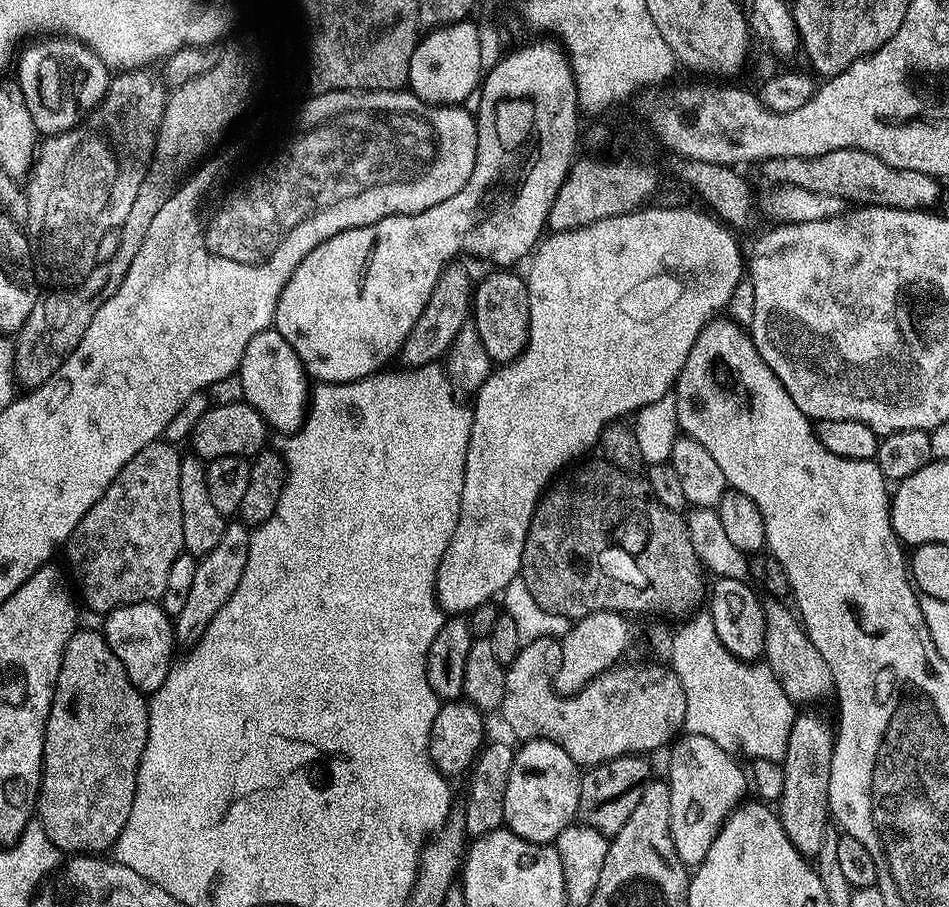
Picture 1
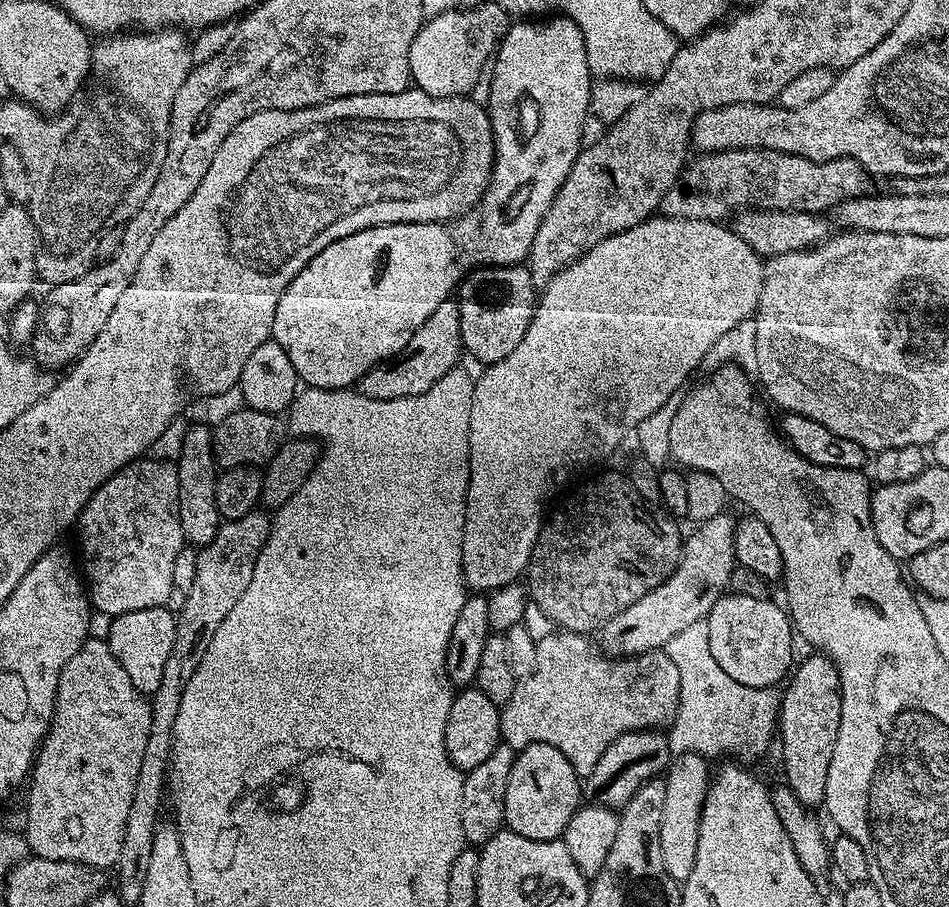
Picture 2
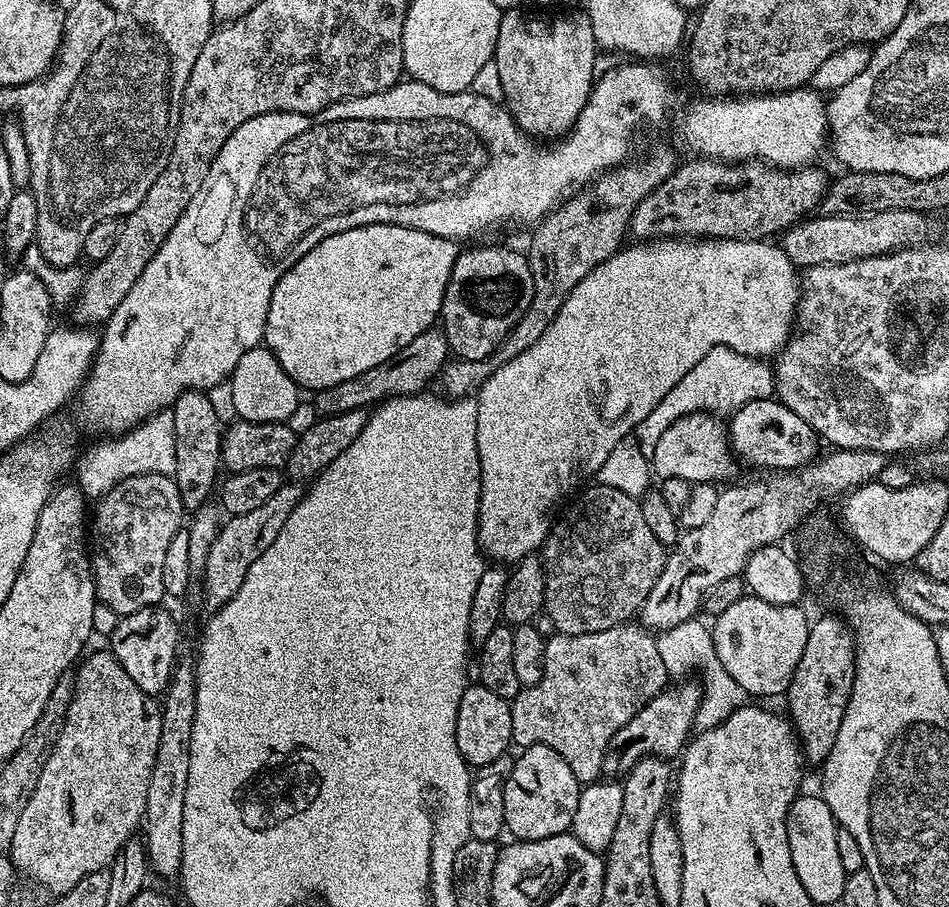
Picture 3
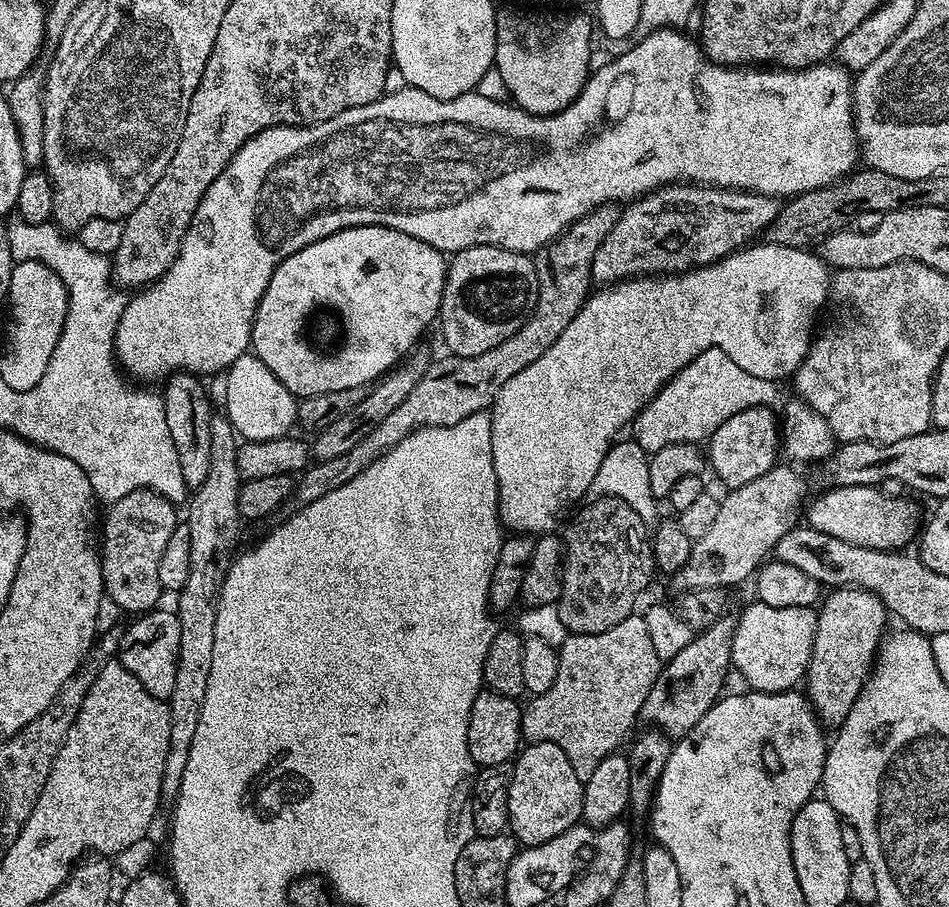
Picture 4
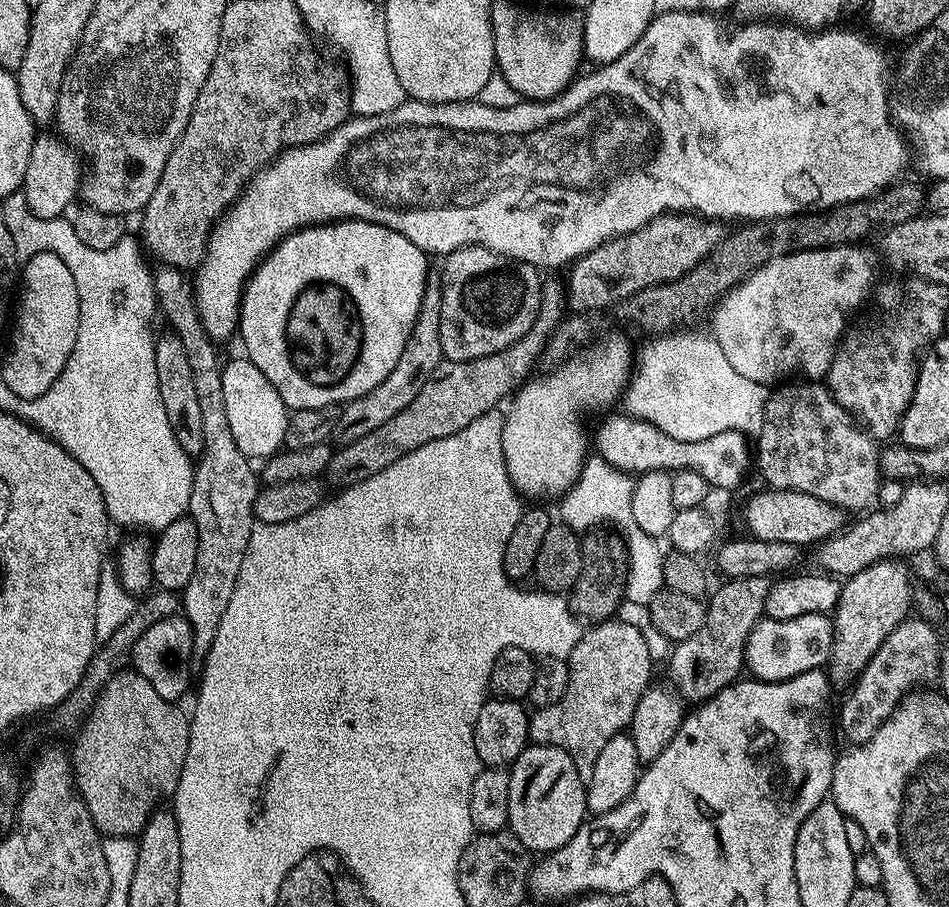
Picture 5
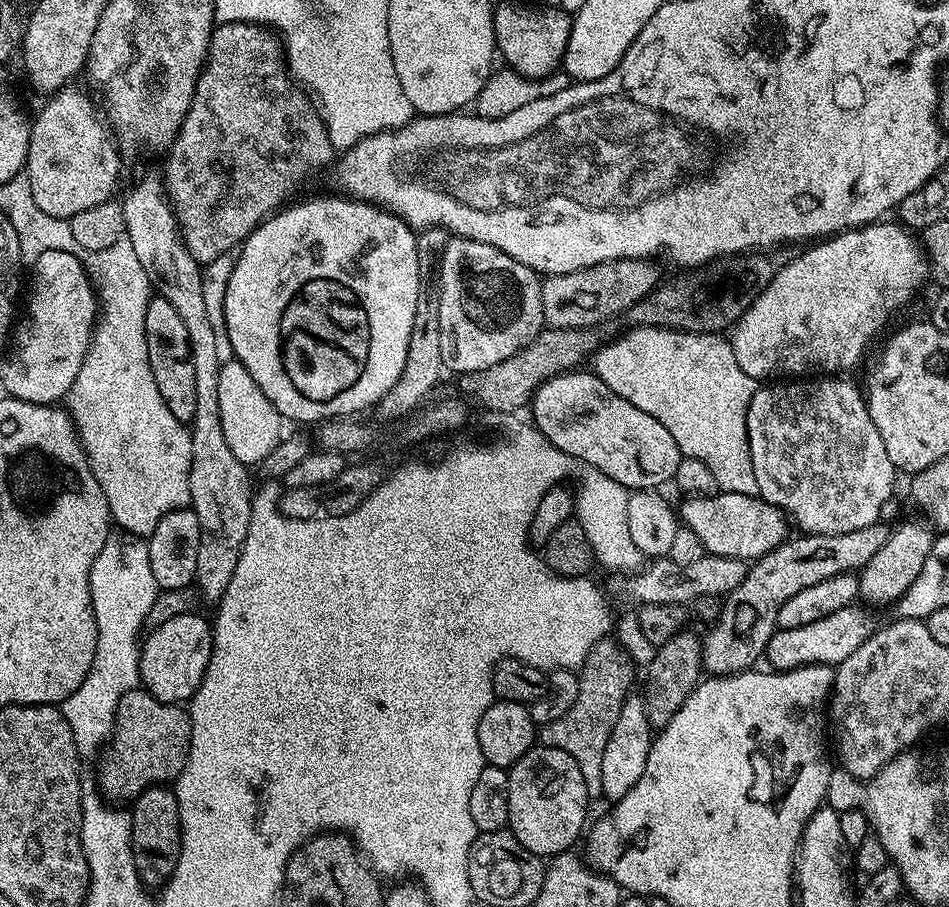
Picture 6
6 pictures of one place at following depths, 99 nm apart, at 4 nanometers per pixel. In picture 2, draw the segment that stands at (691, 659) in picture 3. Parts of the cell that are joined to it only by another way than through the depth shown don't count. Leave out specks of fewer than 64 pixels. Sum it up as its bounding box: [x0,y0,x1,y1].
[664,619,779,758]

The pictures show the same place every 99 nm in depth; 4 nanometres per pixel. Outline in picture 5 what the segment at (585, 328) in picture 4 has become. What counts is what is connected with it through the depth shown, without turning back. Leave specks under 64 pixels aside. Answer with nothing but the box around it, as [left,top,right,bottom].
[502,244,877,502]

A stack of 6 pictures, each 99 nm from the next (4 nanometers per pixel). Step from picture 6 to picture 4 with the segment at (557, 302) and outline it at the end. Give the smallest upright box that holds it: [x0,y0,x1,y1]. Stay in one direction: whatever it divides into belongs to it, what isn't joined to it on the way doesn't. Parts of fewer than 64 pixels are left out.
[593,182,781,286]

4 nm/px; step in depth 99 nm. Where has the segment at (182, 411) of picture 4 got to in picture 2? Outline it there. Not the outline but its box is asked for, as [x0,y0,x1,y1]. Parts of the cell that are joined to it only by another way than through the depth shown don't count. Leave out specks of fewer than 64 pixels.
[174,424,222,546]

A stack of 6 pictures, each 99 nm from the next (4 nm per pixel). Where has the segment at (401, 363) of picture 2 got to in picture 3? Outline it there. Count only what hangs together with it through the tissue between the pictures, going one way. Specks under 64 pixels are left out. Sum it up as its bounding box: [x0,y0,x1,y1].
[315,330,450,417]

